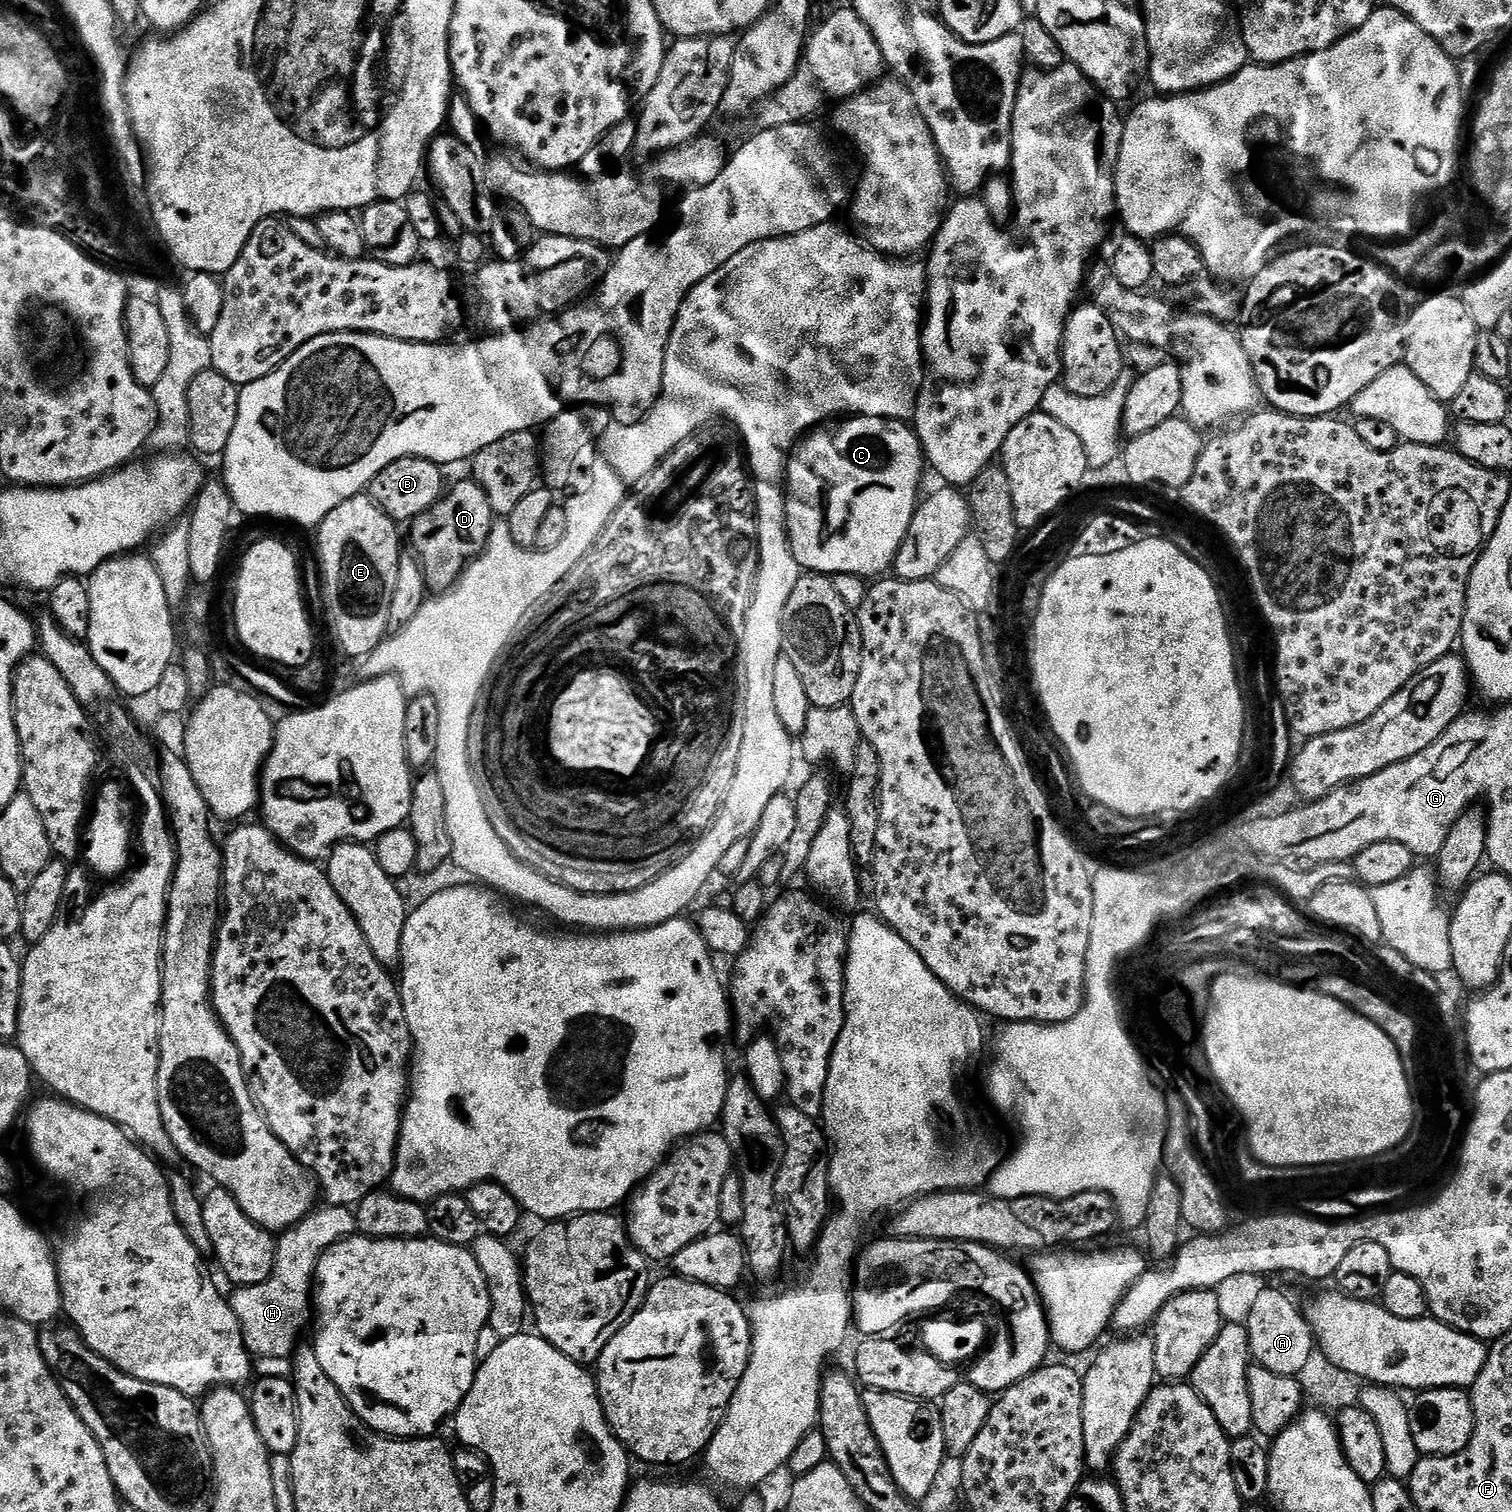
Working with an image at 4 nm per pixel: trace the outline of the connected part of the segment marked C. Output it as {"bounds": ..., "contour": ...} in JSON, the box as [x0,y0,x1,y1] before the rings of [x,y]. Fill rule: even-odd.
{"bounds":[784,416,924,577],"contour":[[[853,416],[807,433],[788,457],[784,498],[788,541],[801,569],[831,577],[838,574],[883,577],[893,567],[899,547],[912,525],[922,496],[920,479],[924,472],[924,451],[915,427],[907,423],[884,420],[880,416]]]}

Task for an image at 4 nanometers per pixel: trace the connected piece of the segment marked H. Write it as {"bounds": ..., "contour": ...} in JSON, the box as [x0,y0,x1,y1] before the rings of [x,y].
{"bounds":[230,1206,356,1360],"contour":[[[320,1206],[308,1213],[306,1218],[299,1220],[294,1227],[279,1233],[276,1240],[276,1257],[272,1273],[264,1282],[258,1282],[254,1286],[245,1288],[237,1287],[230,1303],[234,1314],[240,1323],[240,1329],[244,1335],[244,1344],[253,1357],[265,1356],[268,1360],[280,1360],[291,1357],[301,1343],[300,1331],[310,1324],[310,1301],[314,1296],[314,1277],[316,1275],[316,1263],[320,1261],[320,1255],[330,1246],[334,1246],[340,1240],[356,1232],[355,1213],[346,1206]]]}

